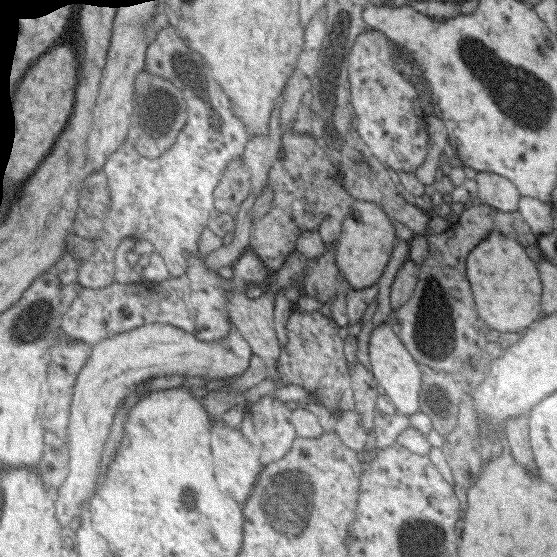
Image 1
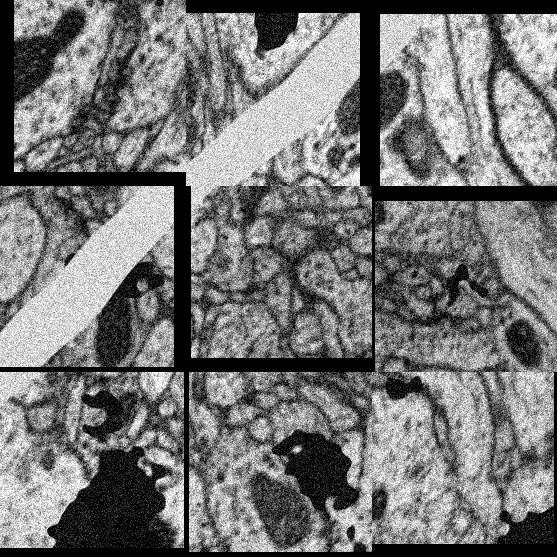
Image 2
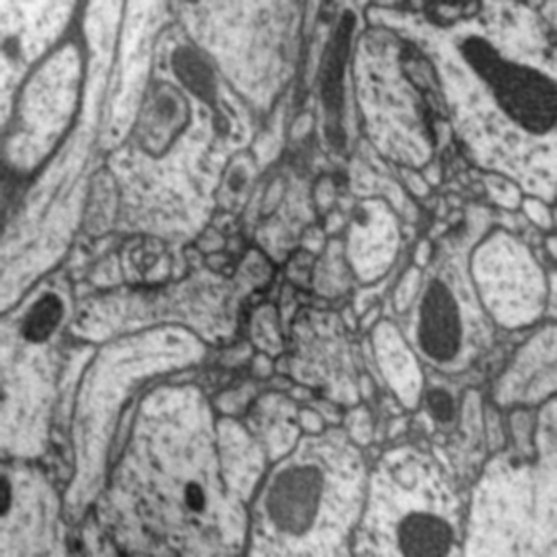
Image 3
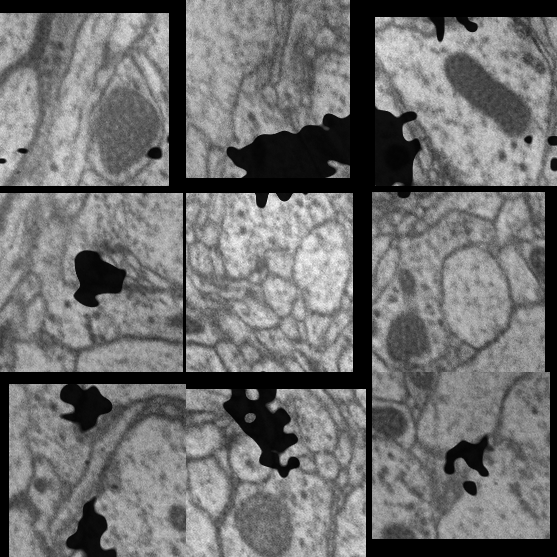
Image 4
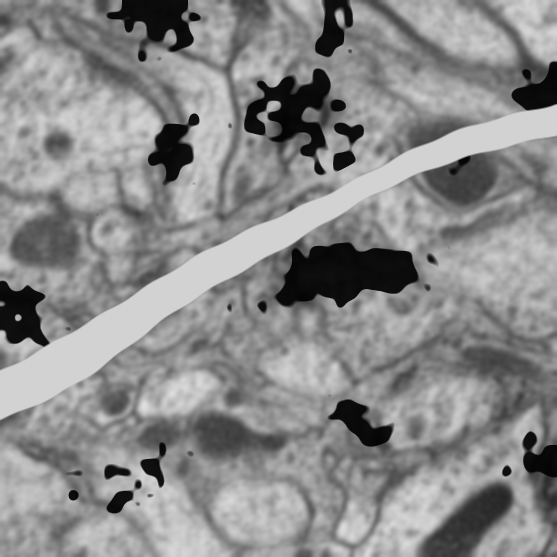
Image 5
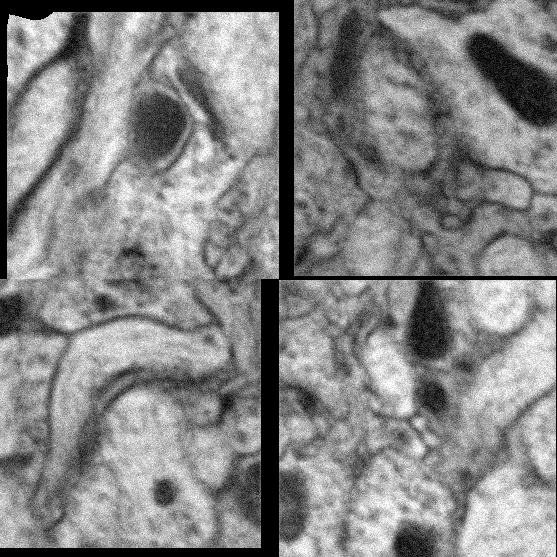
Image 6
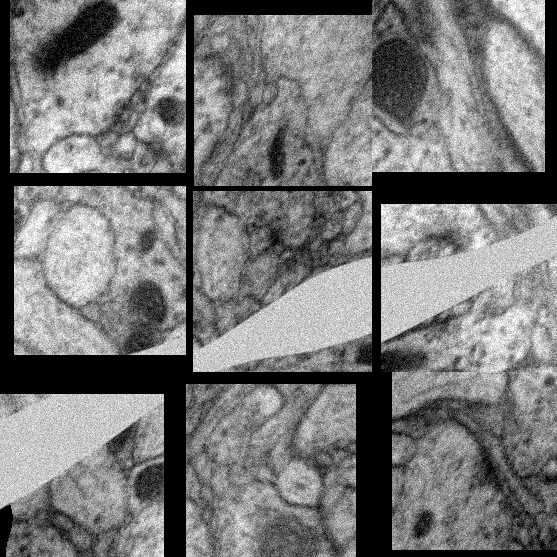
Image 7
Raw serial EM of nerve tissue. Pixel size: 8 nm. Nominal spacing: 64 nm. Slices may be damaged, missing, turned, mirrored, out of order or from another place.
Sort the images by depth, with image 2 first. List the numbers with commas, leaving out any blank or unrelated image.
2, 3, 1, 6, 5, 4, 7

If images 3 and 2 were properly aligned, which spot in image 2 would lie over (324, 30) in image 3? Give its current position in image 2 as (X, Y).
(197, 21)

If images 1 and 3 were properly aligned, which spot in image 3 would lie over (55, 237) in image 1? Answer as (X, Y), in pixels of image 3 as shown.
(55, 237)

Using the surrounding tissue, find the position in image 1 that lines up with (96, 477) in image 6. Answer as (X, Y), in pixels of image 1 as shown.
(114, 486)

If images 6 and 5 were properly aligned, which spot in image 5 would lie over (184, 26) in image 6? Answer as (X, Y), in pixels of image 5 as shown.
(556, 214)

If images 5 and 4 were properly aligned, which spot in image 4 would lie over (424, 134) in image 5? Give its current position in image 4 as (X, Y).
(116, 153)

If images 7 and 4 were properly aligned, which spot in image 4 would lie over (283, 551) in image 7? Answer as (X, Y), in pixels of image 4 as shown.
(263, 533)

